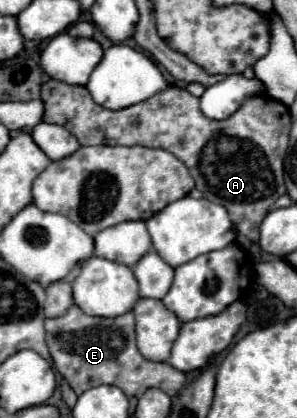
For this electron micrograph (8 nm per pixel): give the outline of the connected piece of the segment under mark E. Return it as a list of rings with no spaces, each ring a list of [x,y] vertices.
[[[74,305],[66,315],[46,319],[46,343],[54,367],[68,381],[76,395],[82,395],[98,385],[116,385],[128,397],[140,397],[150,387],[158,387],[174,397],[186,383],[186,373],[174,369],[170,363],[148,361],[136,349],[134,313],[124,313],[116,319],[104,319],[90,317]]]

